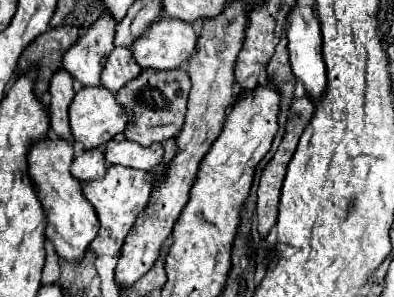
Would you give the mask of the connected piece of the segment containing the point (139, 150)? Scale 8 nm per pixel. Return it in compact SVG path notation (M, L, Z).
M110 141L106 147L106 159L108 163L118 163L134 169L154 169L156 165L162 163L164 157L164 147L162 143L152 143L150 147L142 147L136 141Z

